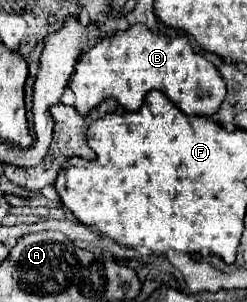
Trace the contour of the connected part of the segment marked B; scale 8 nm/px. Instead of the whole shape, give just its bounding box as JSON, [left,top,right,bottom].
[69,23,225,117]

